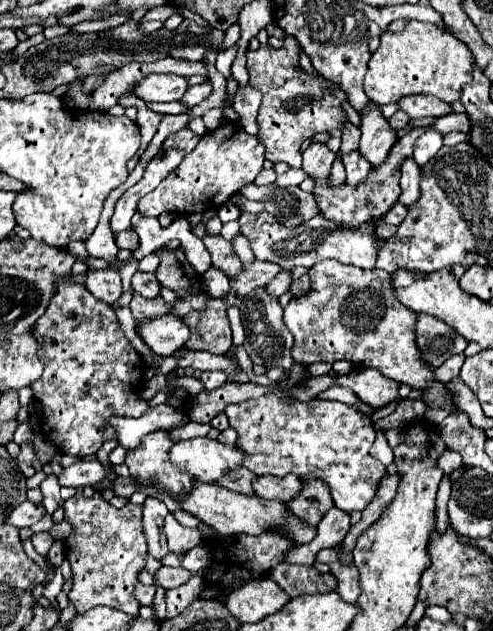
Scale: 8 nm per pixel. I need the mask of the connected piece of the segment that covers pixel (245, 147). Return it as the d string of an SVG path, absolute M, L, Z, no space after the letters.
M224 122L216 130L208 130L198 146L180 162L180 166L170 172L156 190L146 194L138 202L138 212L142 216L160 216L162 212L170 214L196 214L206 210L216 210L228 202L244 184L254 182L262 170L264 148L256 136L250 136L244 128Z

